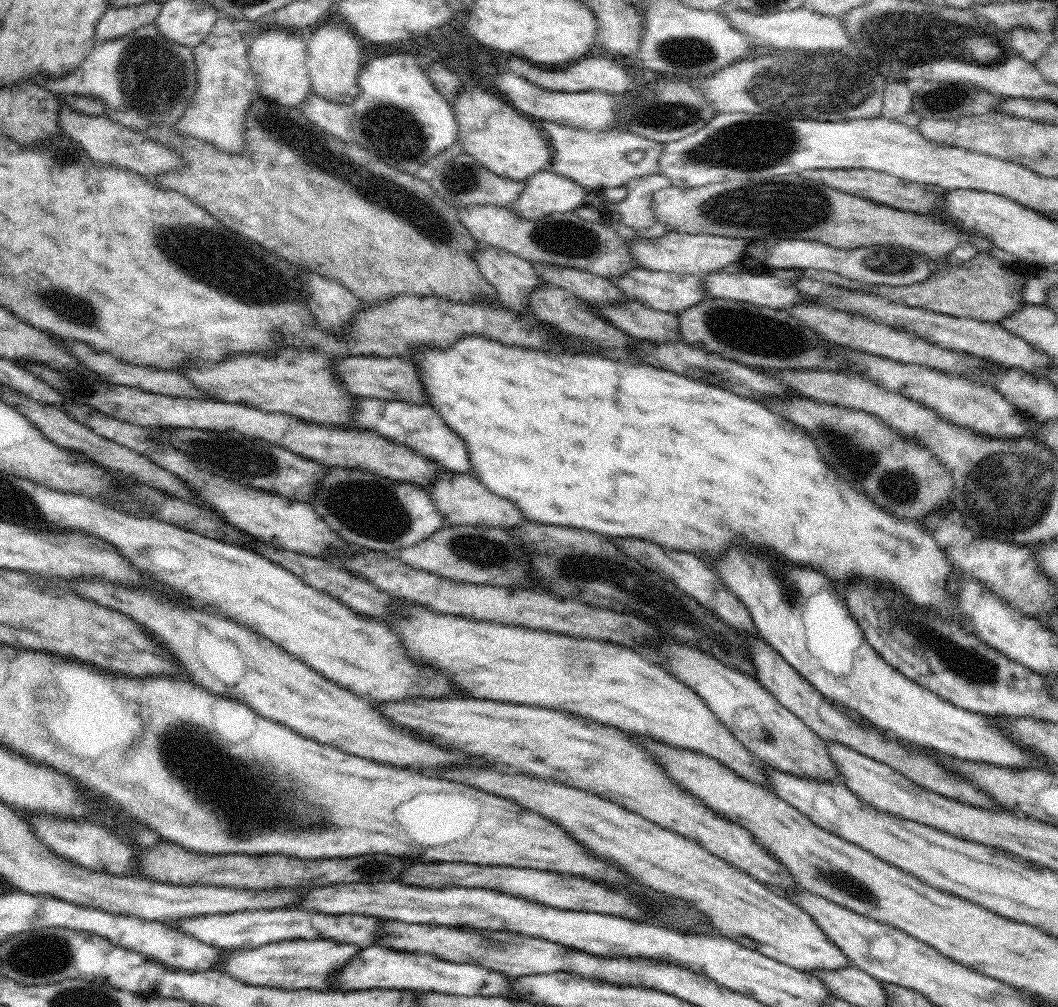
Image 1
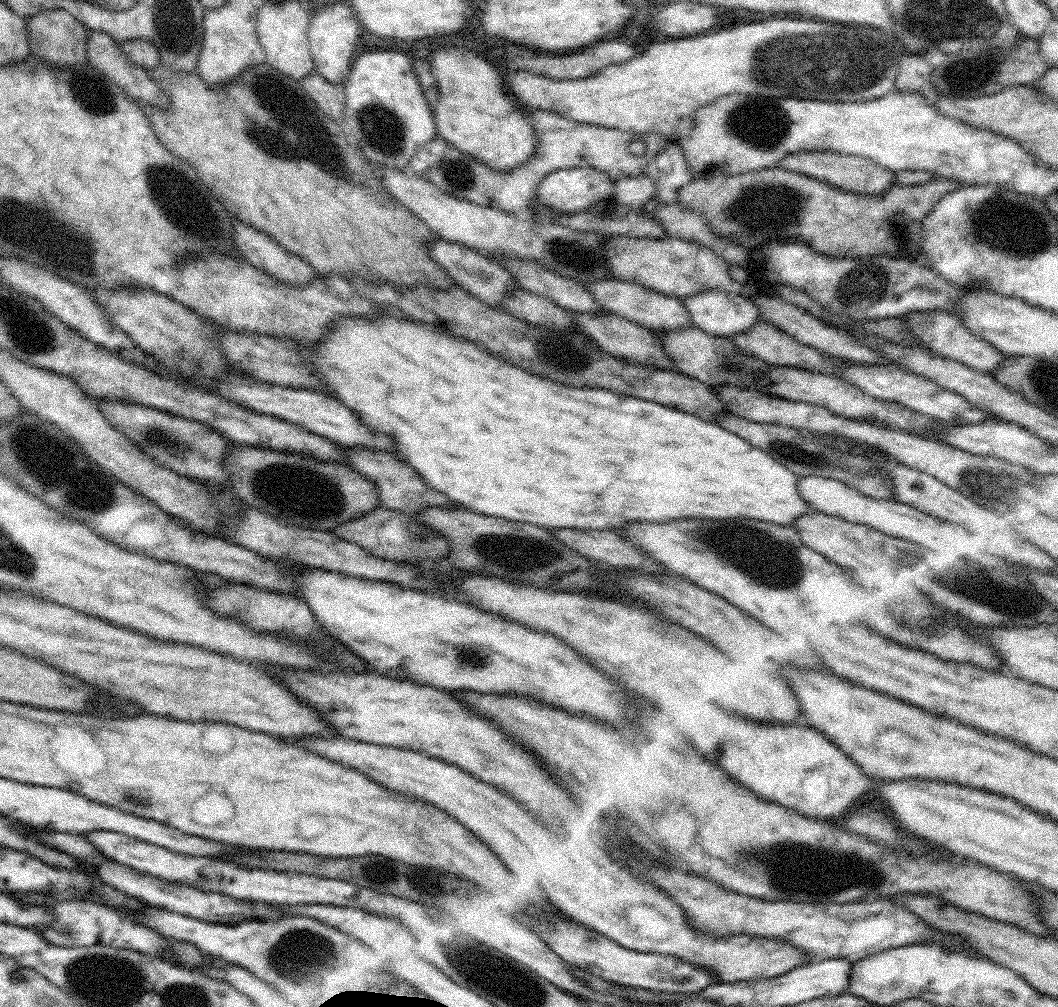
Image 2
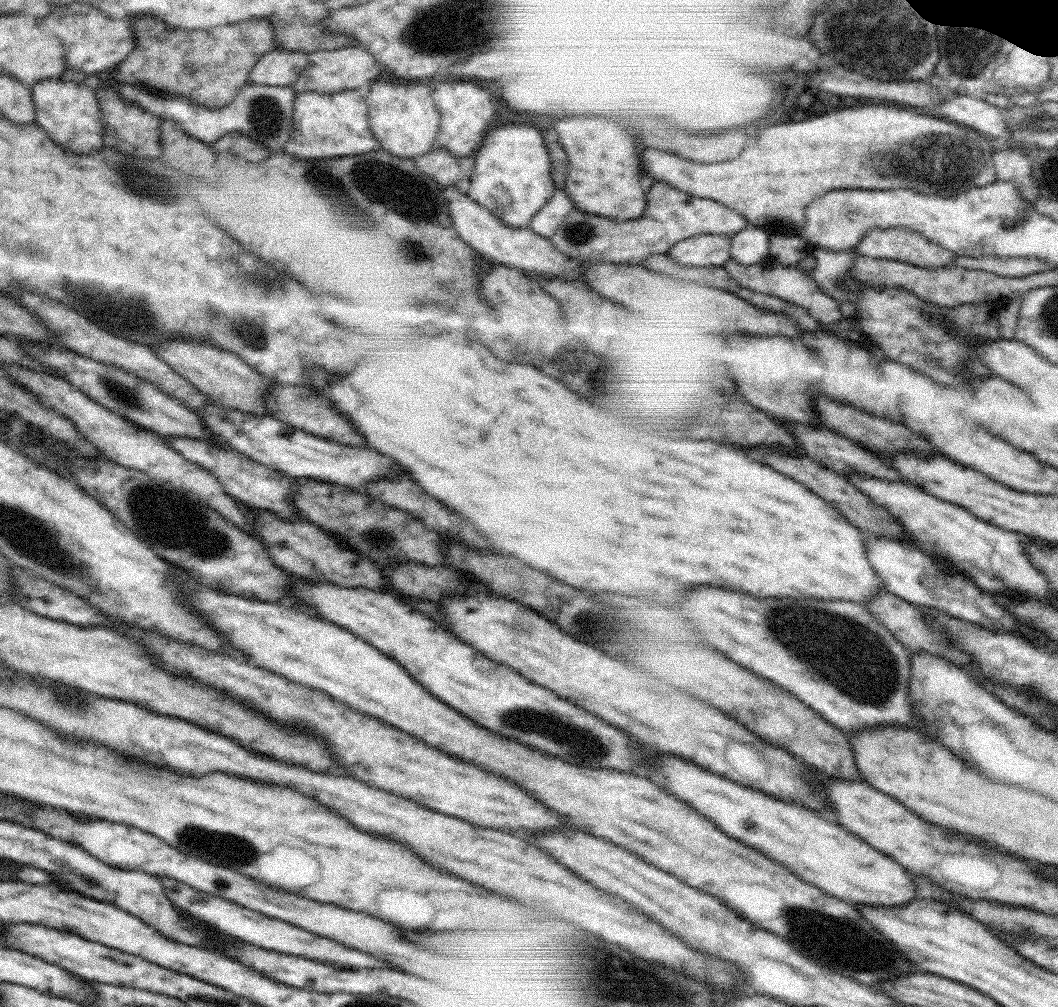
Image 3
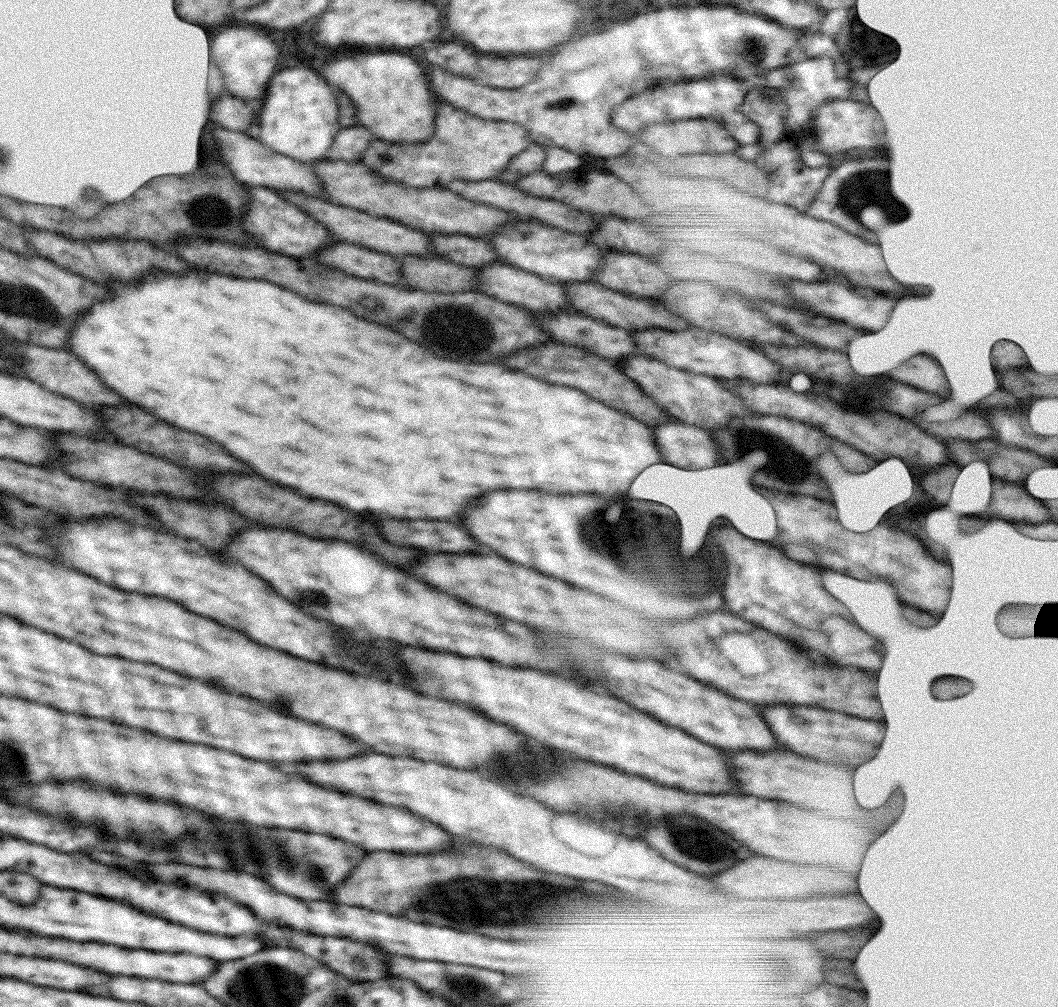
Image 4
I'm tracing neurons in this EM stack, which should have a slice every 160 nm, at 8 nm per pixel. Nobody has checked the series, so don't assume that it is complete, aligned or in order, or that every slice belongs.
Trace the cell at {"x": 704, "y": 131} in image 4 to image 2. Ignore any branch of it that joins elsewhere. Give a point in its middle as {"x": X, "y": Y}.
{"x": 856, "y": 174}

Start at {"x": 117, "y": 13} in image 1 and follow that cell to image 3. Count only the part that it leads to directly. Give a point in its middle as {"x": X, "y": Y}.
{"x": 284, "y": 69}

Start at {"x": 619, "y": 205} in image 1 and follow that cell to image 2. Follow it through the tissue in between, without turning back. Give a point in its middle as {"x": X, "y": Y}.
{"x": 670, "y": 170}

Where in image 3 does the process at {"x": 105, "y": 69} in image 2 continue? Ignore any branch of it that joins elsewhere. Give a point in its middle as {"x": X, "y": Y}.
{"x": 180, "y": 152}

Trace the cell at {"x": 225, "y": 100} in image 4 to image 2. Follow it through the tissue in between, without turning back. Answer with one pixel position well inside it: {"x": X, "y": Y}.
{"x": 323, "y": 93}

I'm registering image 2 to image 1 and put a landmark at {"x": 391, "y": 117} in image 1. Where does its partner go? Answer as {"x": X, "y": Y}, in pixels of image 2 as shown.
{"x": 384, "y": 117}

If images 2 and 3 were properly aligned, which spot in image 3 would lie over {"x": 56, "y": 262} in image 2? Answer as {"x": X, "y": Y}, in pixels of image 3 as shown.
{"x": 174, "y": 354}

